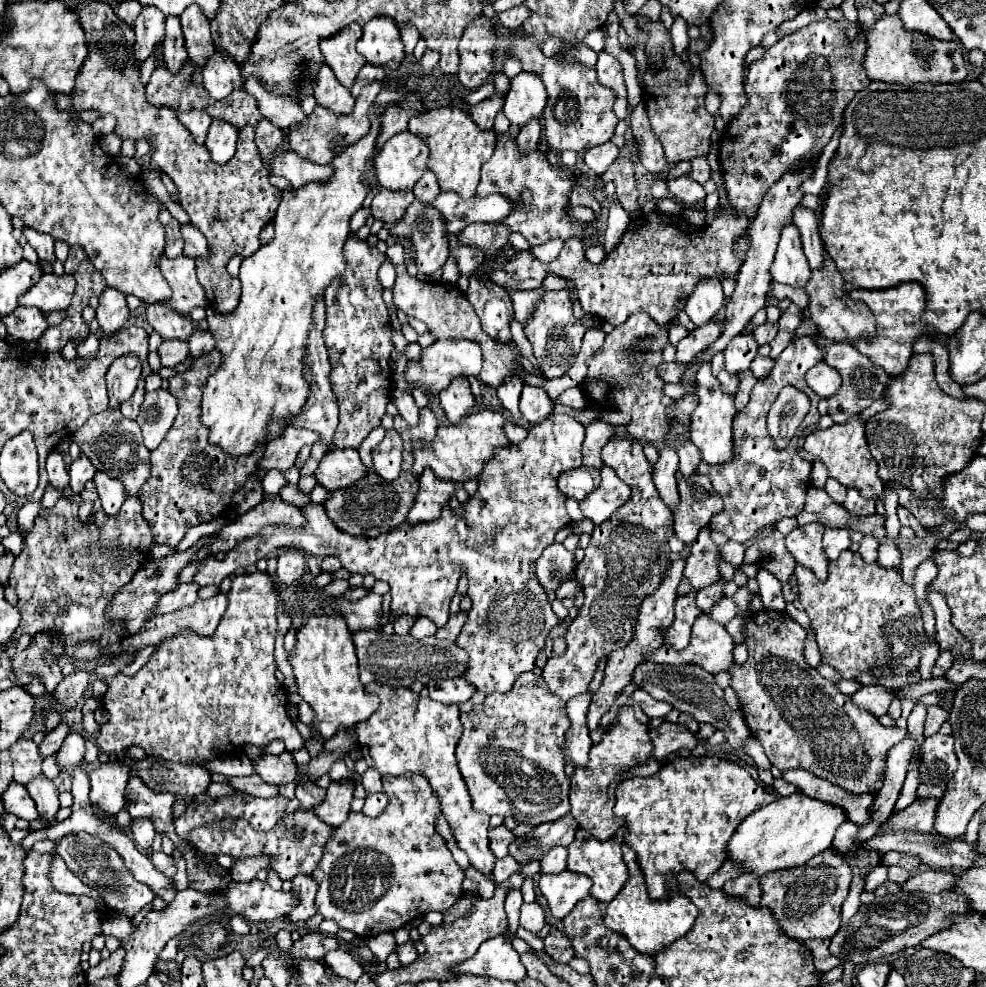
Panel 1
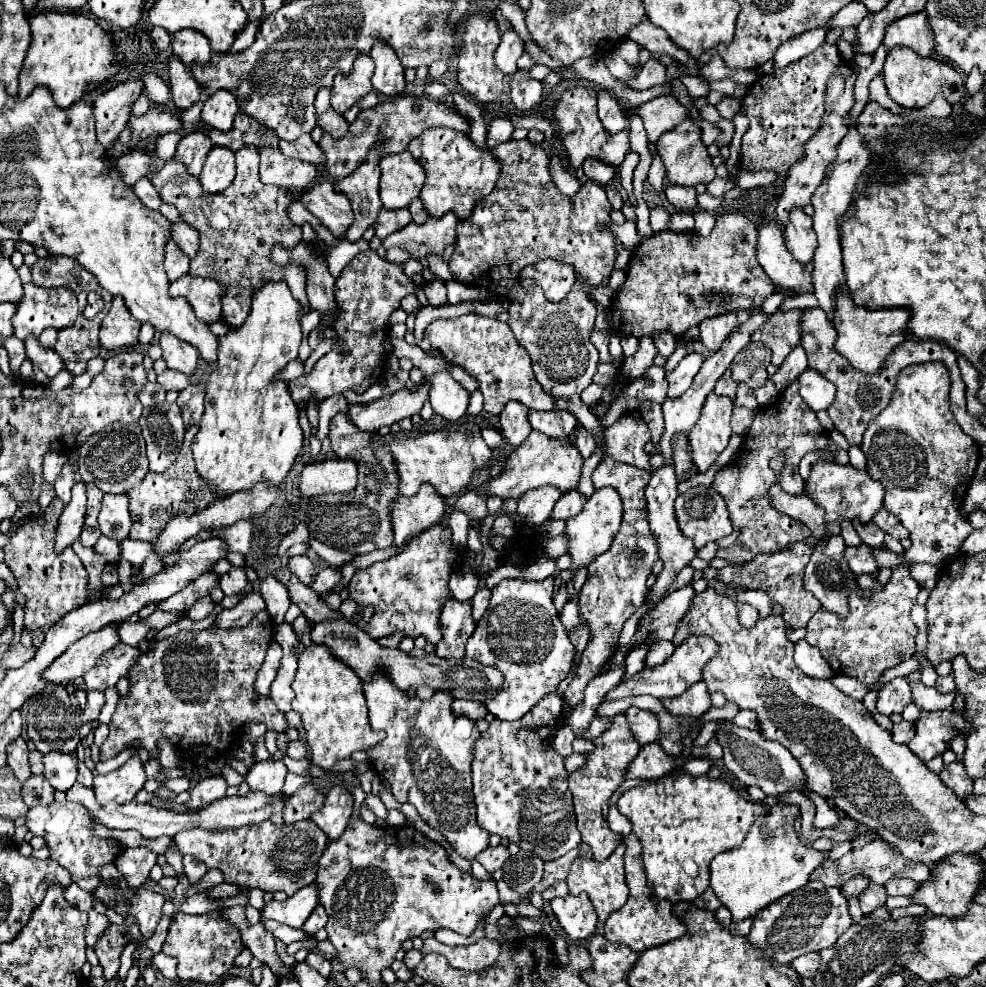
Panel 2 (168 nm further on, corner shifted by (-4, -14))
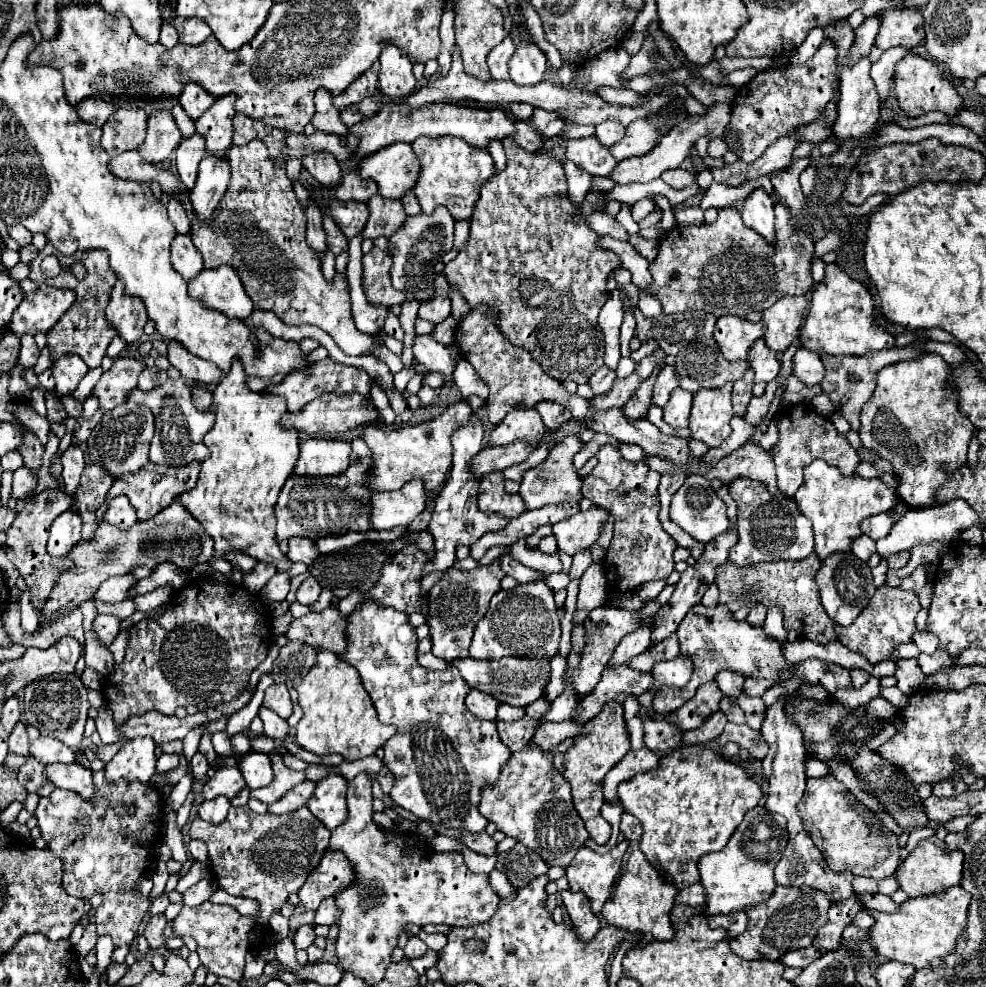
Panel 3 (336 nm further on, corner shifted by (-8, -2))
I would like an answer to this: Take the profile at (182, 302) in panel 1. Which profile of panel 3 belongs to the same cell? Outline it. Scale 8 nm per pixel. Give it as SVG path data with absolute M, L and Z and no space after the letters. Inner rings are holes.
M230 266L202 270L196 278L188 280L188 294L232 318L246 318L254 310L252 298Z

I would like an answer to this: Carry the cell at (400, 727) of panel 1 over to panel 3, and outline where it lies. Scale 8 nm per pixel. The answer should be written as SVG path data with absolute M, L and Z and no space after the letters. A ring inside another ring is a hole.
M364 602L364 606L356 608L356 614L348 616L348 654L340 658L350 662L360 672L362 684L378 712L378 720L384 724L394 724L398 730L384 744L382 758L396 780L390 798L422 820L480 834L488 826L488 820L478 812L480 790L486 782L498 778L500 766L508 760L510 750L502 744L496 732L496 722L480 720L466 710L464 698L470 686L466 686L460 672L456 668L446 668L446 672L422 668L416 662L416 644L416 632L406 614L376 606L376 602Z

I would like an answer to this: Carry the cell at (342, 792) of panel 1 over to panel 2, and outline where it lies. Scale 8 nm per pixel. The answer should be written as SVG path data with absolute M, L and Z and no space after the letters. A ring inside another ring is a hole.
M334 786L324 798L324 806L316 814L312 814L312 822L316 822L316 826L330 840L336 840L340 838L348 824L352 806L354 806L352 794L344 786Z

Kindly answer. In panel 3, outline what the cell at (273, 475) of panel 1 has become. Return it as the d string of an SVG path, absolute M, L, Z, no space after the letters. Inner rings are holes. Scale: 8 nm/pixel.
M326 392L320 398L312 400L308 406L304 406L304 410L294 412L284 416L284 426L292 426L300 432L310 432L310 434L322 434L322 436L334 436L334 434L342 434L350 428L362 426L362 424L376 424L378 422L378 410L374 406L374 402L368 396L356 394L356 392L346 392L346 394L338 394L338 392Z

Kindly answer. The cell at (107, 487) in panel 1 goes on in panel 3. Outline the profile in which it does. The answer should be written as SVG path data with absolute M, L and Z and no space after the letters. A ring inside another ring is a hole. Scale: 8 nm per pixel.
M118 496L108 500L108 510L104 512L104 520L120 530L128 530L136 522L136 510L126 496Z

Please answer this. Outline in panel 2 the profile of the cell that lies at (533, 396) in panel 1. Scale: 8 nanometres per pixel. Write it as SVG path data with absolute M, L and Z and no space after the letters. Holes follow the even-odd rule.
M550 410L550 412L528 412L530 426L550 438L564 438L576 428L576 418L566 410Z

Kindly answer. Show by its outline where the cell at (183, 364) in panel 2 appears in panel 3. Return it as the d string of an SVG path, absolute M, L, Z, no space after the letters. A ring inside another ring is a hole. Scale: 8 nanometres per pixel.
M176 340L168 342L166 356L172 362L172 366L176 366L182 372L182 376L188 378L190 382L196 382L202 386L212 384L212 382L220 382L220 368L214 362L208 362L208 360L194 356Z

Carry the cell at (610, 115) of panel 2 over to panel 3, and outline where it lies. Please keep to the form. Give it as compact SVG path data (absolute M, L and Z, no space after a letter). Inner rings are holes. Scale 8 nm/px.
M606 120L596 126L596 138L610 148L614 142L618 142L624 136L624 126L618 120Z

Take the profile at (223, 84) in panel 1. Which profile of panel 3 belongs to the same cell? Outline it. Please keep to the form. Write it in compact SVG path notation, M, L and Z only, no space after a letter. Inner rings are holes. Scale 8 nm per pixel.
M234 94L216 98L214 104L194 122L196 130L206 138L210 154L224 156L232 146L232 118L234 118Z

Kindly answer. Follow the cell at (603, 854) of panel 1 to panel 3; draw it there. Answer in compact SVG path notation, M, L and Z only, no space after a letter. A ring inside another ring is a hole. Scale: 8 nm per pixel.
M628 840L618 842L610 852L598 854L582 846L576 858L566 868L566 878L572 892L584 892L592 902L592 912L600 914L604 902L614 890L616 880L620 878L622 856L628 848Z

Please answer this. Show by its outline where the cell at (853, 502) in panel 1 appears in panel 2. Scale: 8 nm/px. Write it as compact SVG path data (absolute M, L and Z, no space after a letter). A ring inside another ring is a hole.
M854 520L852 526L854 526L854 530L858 532L858 536L862 538L864 544L868 544L868 546L872 546L872 548L878 548L878 546L884 544L884 532L882 532L874 522L870 522L870 524L860 524L858 520Z

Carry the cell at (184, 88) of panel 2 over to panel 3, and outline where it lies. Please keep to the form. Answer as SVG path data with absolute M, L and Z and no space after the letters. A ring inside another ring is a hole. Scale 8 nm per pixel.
M188 82L182 90L182 94L178 96L178 100L192 120L196 120L200 114L204 114L204 110L208 110L208 106L212 106L212 102L214 102L212 94L208 94L208 90L204 90L196 82Z

